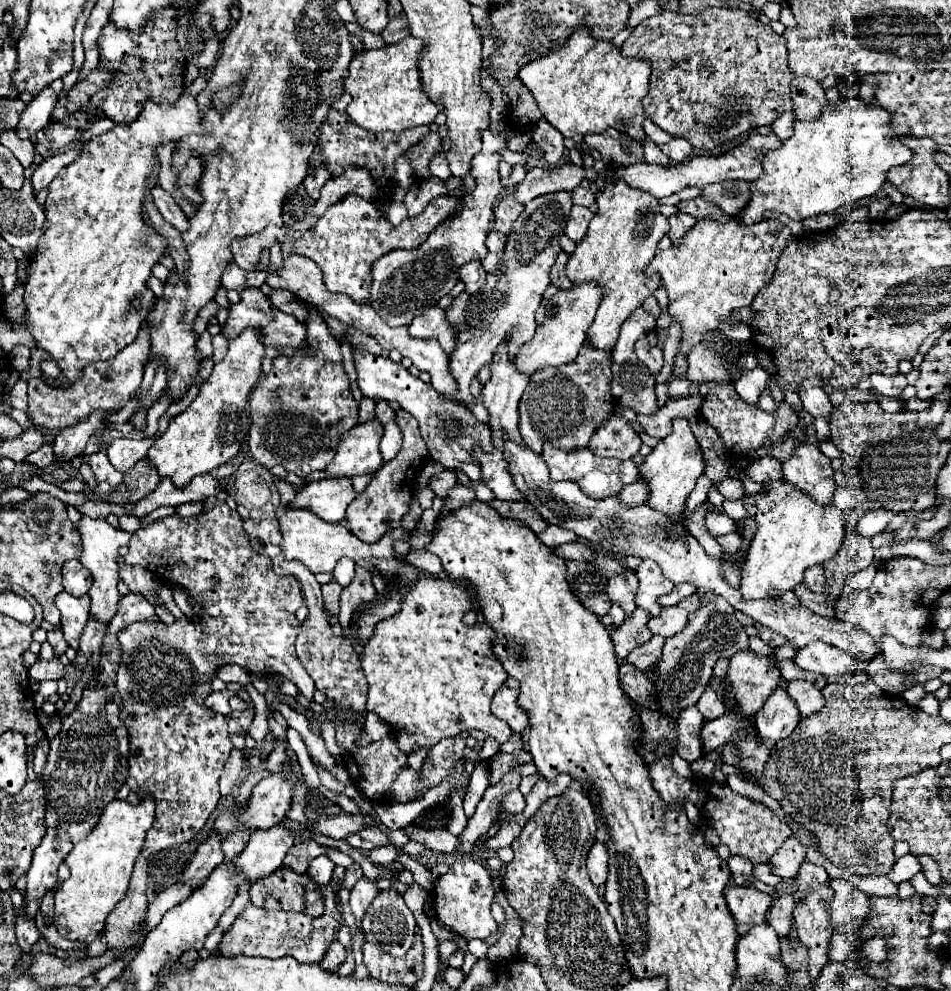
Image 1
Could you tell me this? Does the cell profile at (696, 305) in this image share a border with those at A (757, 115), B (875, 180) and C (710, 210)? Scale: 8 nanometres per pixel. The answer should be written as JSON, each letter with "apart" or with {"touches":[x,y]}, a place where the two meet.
{"A":"apart","B":{"touches":[749,224]},"C":{"touches":[714,219]}}

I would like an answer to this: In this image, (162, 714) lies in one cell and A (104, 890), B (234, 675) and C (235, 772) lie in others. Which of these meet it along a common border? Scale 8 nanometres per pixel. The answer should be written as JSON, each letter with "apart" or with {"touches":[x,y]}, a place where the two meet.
{"A":{"touches":[137,858]},"B":{"touches":[234,664]},"C":{"touches":[222,771]}}

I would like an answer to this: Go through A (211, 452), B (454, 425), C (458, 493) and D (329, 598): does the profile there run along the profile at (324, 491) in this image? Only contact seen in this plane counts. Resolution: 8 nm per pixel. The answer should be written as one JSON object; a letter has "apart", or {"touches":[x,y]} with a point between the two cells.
{"A":"apart","B":"apart","C":"apart","D":"apart"}

